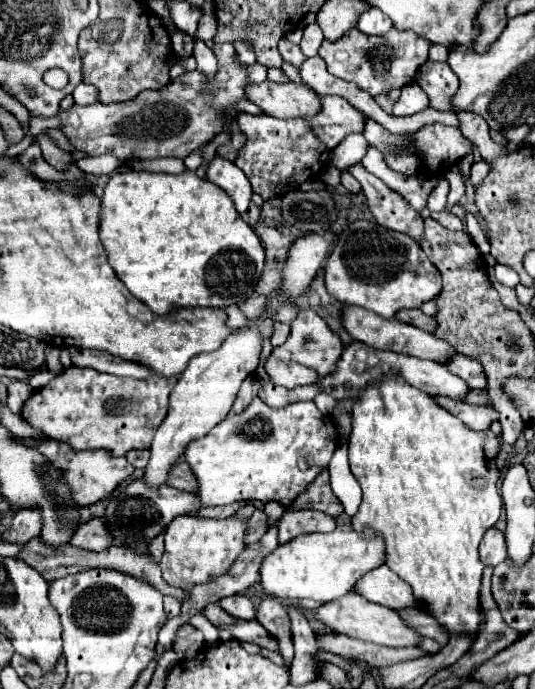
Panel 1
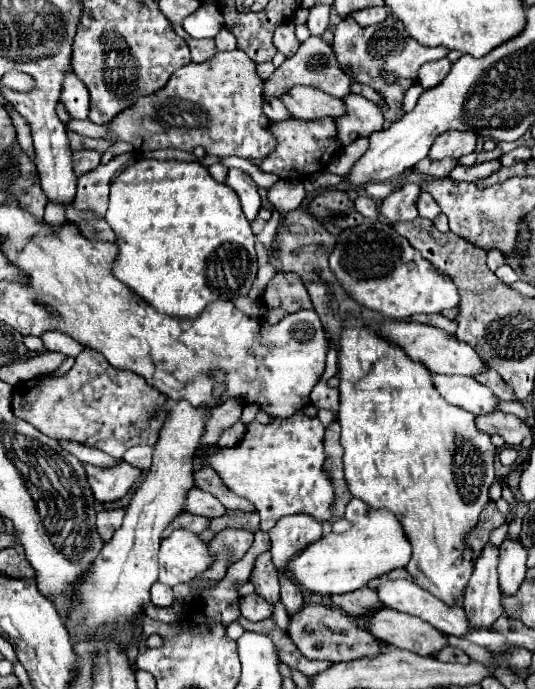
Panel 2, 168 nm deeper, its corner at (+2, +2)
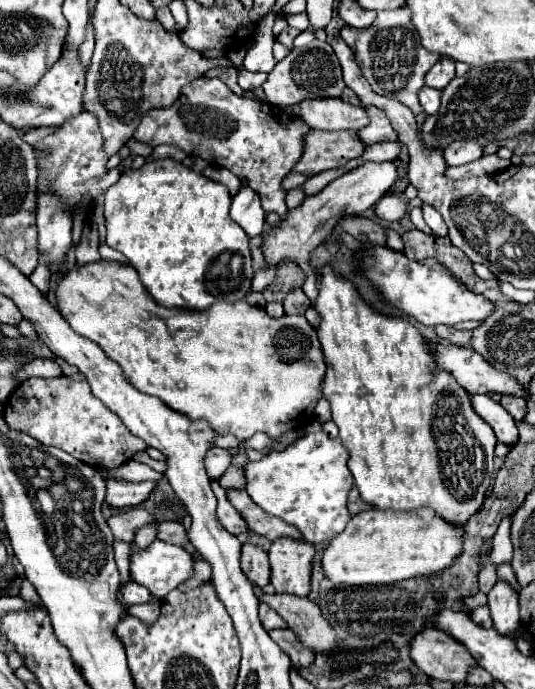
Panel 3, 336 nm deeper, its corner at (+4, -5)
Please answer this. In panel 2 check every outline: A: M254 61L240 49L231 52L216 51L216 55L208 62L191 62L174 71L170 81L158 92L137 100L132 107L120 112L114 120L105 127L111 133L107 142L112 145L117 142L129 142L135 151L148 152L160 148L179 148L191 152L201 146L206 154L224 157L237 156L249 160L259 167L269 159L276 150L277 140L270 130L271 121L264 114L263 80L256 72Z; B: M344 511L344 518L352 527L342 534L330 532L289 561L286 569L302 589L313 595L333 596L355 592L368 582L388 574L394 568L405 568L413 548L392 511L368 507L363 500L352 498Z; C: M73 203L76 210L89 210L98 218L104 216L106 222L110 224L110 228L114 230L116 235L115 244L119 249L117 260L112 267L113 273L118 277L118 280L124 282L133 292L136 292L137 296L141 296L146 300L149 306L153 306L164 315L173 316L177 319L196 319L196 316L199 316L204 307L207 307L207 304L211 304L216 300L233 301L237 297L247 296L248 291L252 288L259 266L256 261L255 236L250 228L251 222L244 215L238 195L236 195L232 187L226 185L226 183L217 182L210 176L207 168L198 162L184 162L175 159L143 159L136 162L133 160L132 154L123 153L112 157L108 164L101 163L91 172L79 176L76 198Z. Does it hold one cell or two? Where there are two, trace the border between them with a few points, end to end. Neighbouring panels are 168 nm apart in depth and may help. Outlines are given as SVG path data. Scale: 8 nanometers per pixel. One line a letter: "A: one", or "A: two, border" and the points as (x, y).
A: one
B: one
C: two, border (133, 162), (124, 166), (109, 184), (108, 202), (104, 216)

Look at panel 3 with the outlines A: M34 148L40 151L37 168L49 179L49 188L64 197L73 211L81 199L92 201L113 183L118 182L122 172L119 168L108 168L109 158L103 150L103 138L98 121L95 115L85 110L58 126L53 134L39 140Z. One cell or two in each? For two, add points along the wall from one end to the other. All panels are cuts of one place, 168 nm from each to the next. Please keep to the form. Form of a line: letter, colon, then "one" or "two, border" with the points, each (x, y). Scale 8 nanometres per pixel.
A: one

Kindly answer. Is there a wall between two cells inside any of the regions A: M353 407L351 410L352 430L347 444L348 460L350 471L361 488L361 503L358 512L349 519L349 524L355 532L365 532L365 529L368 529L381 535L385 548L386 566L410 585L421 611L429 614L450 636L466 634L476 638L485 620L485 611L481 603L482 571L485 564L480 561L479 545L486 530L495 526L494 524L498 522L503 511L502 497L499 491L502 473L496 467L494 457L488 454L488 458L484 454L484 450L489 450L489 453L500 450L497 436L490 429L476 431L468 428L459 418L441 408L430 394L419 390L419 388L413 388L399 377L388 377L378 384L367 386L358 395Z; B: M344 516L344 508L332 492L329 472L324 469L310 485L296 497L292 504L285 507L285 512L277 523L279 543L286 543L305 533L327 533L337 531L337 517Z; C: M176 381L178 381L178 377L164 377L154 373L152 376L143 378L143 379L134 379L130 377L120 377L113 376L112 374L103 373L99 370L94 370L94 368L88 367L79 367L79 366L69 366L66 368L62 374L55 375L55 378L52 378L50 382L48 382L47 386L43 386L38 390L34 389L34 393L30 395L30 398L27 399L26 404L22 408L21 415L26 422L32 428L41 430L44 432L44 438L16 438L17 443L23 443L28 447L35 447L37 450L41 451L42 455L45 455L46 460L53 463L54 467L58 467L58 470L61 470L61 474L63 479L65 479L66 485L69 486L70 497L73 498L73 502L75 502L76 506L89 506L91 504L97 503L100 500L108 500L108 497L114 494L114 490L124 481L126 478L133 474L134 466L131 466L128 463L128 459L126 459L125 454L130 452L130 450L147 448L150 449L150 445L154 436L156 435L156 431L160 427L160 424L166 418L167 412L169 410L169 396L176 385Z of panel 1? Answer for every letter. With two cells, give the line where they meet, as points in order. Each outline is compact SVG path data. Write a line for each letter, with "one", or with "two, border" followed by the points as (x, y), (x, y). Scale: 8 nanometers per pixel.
A: one
B: two, border (285, 511), (311, 508), (324, 511), (336, 517)
C: two, border (45, 437), (64, 442), (76, 451), (102, 448), (115, 456), (124, 457)

